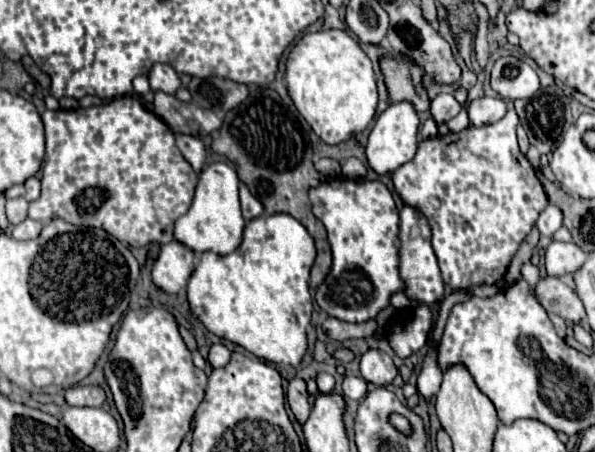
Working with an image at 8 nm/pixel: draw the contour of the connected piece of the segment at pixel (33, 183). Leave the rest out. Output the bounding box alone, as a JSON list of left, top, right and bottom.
[25,178,41,202]

